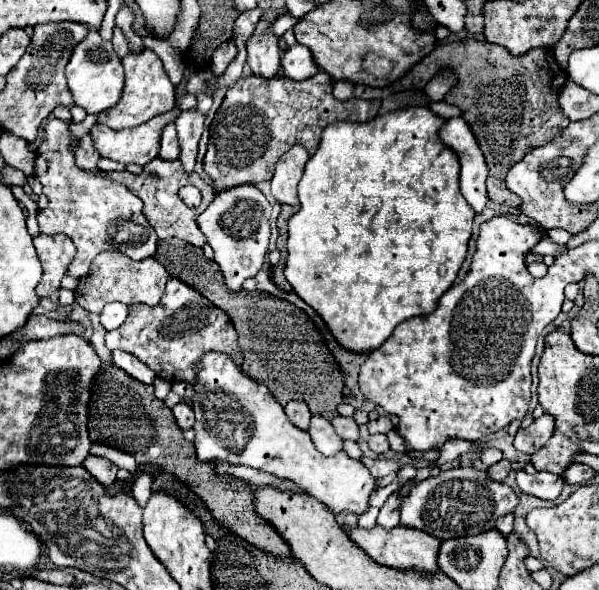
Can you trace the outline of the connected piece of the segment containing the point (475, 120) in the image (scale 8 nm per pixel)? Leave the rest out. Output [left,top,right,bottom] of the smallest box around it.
[403,38,569,207]

